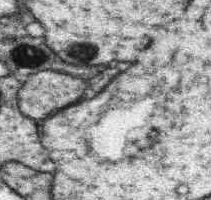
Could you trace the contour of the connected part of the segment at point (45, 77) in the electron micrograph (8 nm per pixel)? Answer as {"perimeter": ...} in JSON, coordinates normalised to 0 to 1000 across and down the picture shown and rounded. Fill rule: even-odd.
{"perimeter":[[[242,345],[166,355],[109,395],[85,450],[90,540],[109,575],[190,610],[365,515],[412,430],[417,405],[341,370]]]}

